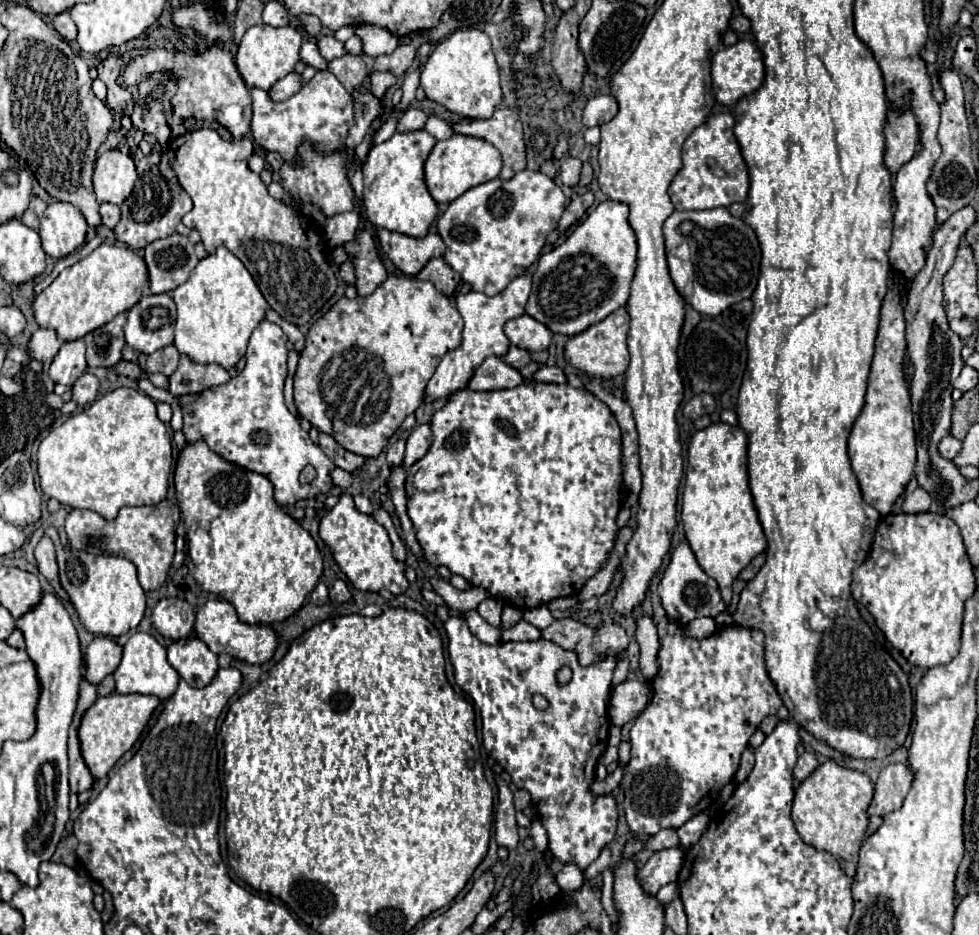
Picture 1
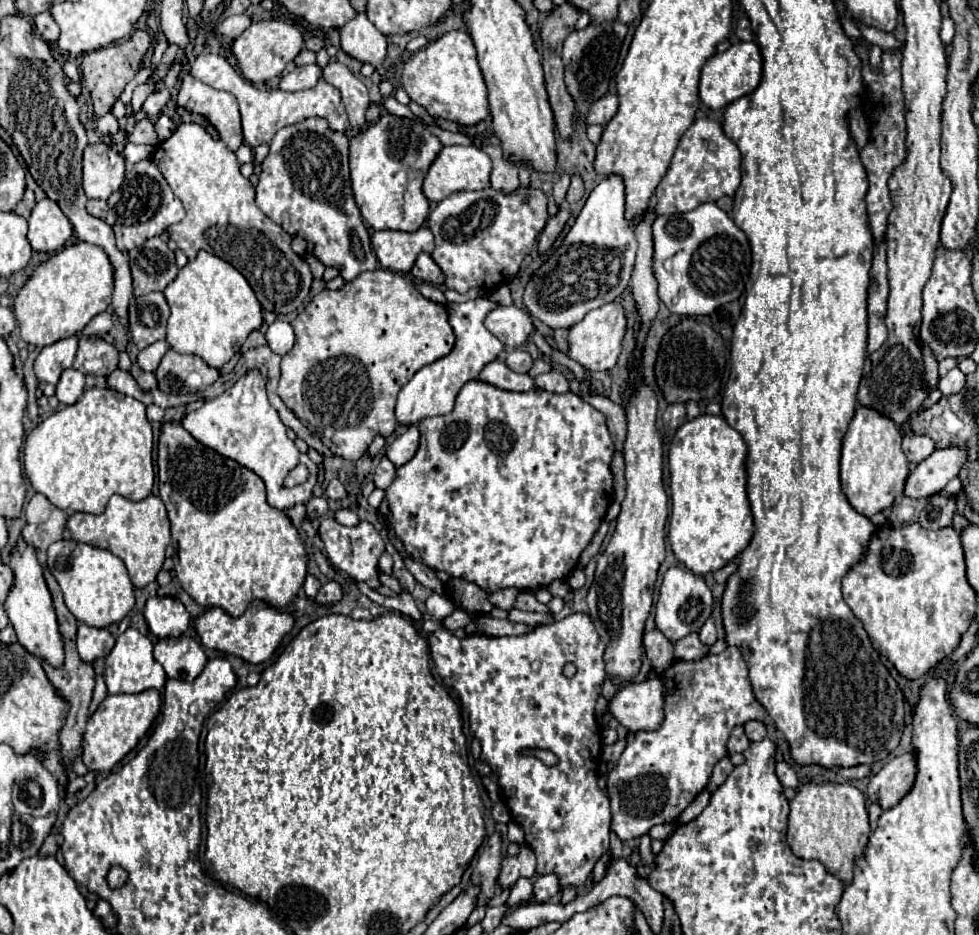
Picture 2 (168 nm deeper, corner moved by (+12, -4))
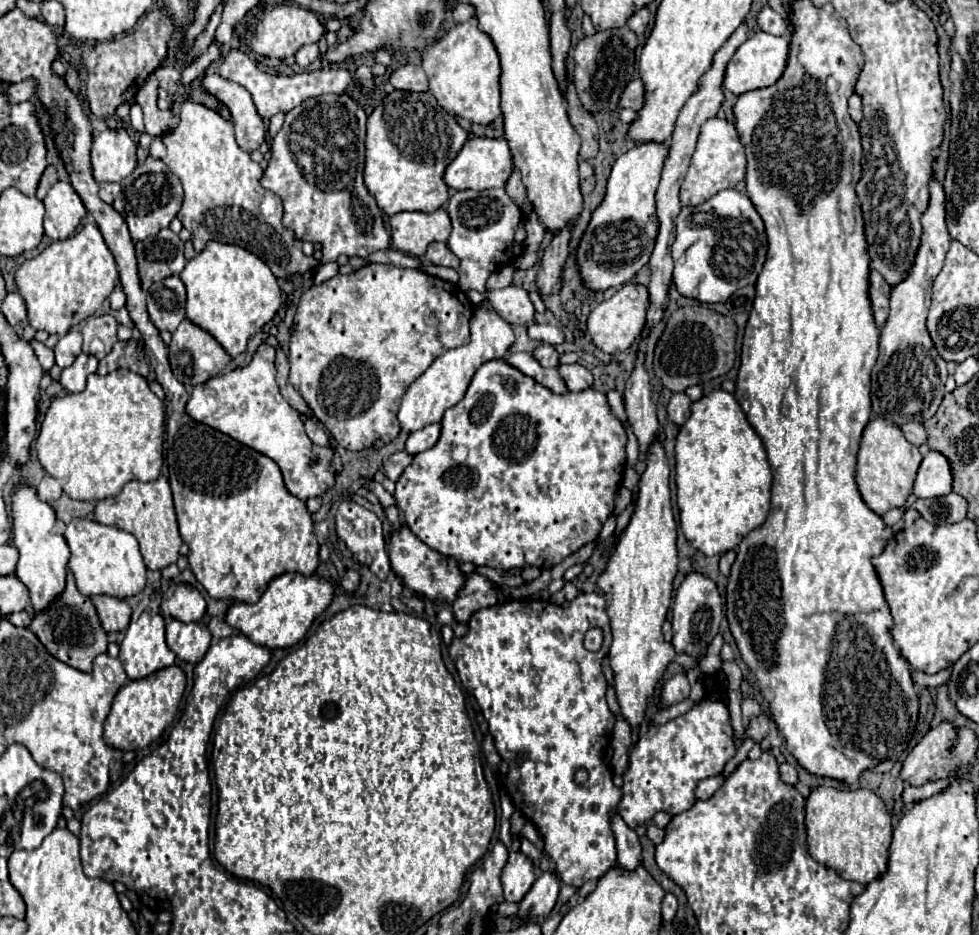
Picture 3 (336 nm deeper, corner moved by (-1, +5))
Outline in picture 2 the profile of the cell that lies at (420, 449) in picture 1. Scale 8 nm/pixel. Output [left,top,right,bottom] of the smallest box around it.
[387,426,419,468]

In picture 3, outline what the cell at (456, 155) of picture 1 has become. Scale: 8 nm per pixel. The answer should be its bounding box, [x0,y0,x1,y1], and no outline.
[444,137,512,191]

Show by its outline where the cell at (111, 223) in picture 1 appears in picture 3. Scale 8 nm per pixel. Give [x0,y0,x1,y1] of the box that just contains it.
[100,183,120,203]

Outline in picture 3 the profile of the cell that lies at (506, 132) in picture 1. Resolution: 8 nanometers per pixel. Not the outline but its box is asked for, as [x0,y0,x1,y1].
[506,169,526,205]

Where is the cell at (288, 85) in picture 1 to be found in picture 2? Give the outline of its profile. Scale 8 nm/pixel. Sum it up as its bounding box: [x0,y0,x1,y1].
[279,64,321,92]

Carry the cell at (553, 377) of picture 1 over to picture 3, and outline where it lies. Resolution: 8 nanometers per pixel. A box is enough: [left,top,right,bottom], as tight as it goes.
[558,363,594,391]

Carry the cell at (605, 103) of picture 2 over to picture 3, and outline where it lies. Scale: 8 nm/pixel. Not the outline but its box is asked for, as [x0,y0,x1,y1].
[620,79,644,111]

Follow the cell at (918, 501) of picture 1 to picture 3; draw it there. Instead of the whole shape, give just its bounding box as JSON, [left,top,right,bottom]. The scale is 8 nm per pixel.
[914,451,952,497]

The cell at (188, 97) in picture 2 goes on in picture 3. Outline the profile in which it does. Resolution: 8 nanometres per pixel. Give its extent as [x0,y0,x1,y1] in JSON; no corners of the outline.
[202,73,266,153]

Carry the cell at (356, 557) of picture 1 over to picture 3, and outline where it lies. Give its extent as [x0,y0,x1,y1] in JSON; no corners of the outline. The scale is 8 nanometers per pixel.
[336,501,392,579]

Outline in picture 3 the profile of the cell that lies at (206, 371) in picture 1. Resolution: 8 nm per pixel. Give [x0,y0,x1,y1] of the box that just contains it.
[168,319,232,387]

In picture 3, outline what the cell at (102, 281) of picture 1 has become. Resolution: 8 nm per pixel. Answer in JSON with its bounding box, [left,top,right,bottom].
[16,223,118,337]

